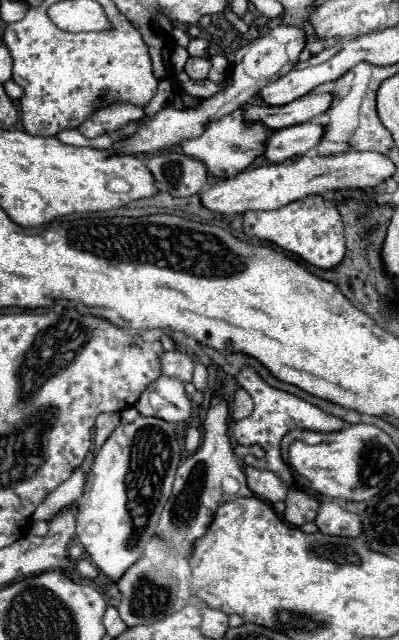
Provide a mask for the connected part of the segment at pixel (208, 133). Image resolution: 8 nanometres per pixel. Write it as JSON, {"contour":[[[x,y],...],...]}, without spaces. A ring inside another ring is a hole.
{"contour":[[[237,108],[235,112],[223,116],[221,120],[209,122],[199,138],[183,140],[179,146],[183,148],[183,152],[187,156],[201,160],[213,176],[225,180],[225,178],[237,176],[239,172],[247,170],[259,156],[263,156],[271,134],[273,134],[273,130],[269,130],[263,122],[245,120],[245,110]]]}

